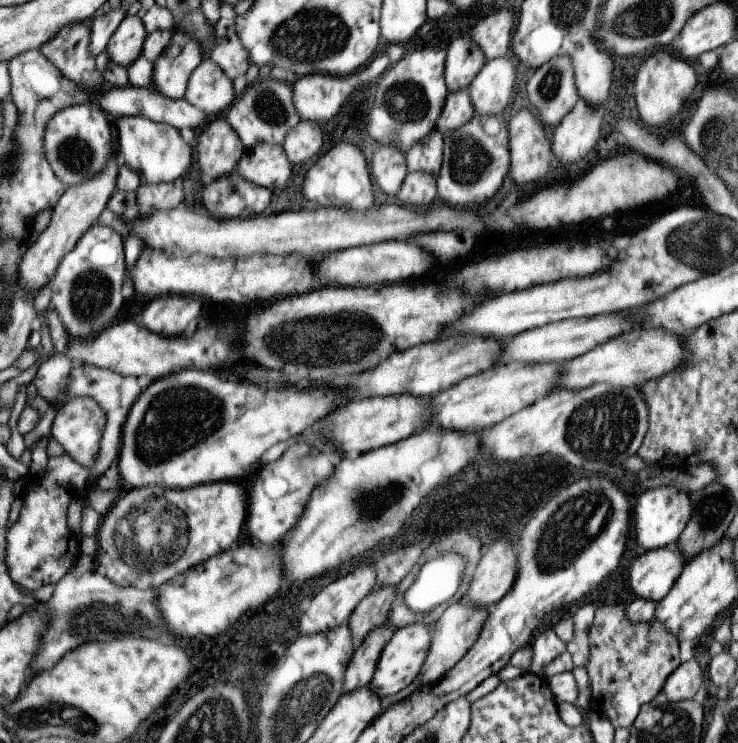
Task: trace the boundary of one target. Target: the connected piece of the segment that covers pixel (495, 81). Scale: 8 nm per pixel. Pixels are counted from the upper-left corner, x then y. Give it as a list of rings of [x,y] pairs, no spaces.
[[[510,53],[486,62],[467,88],[473,115],[495,118],[501,115],[519,74]]]

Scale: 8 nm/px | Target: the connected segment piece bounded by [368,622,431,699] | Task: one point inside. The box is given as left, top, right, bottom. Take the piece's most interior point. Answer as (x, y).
(400, 660)

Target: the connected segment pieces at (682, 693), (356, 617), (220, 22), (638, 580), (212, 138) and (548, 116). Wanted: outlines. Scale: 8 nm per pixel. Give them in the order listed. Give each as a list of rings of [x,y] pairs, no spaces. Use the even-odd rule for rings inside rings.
[[[693,659],[683,662],[669,674],[660,692],[663,692],[663,696],[669,702],[699,698],[703,689],[703,674],[705,674],[702,670],[699,663]]]
[[[383,586],[372,590],[355,606],[347,620],[354,647],[358,647],[371,630],[386,623],[393,596],[394,586]]]
[[[219,18],[214,25],[215,44],[209,53],[210,59],[225,76],[233,82],[248,69],[247,50],[242,48],[234,30],[234,20]]]
[[[674,545],[642,552],[629,568],[629,587],[637,598],[658,602],[667,595],[684,564]]]
[[[222,115],[201,127],[194,139],[199,171],[212,180],[231,174],[245,152]]]
[[[569,56],[551,58],[551,60],[535,69],[525,85],[525,96],[527,96],[533,108],[537,110],[540,123],[543,122],[543,124],[557,126],[578,100],[573,82],[573,68],[571,68]]]

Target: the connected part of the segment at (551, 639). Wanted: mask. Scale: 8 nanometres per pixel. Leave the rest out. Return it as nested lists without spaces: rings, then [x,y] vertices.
[[[552,629],[541,632],[531,647],[531,666],[528,671],[543,677],[543,668],[566,652],[565,643],[555,636]]]

